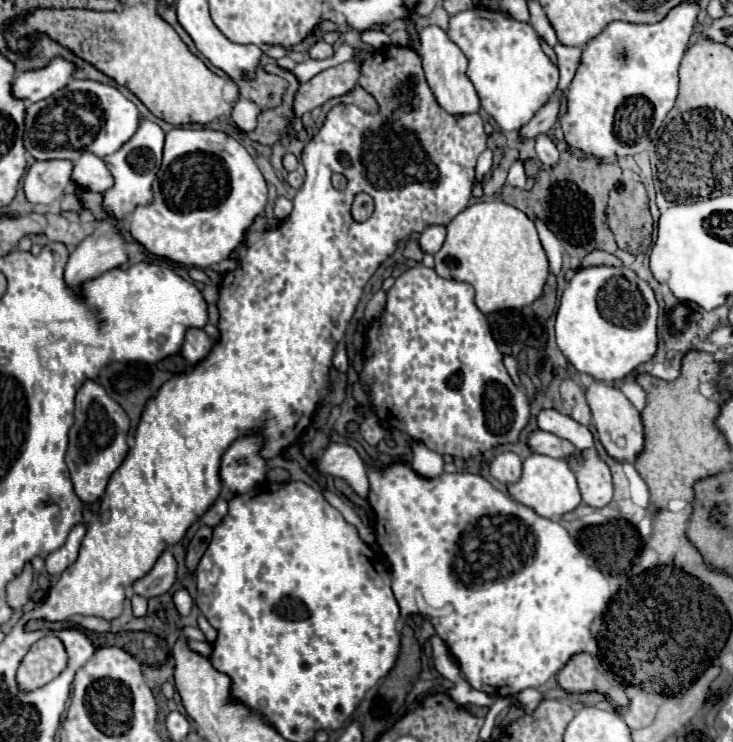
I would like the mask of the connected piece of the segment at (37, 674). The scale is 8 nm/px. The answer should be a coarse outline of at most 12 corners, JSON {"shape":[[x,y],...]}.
{"shape":[[49,635],[31,645],[15,677],[33,691],[67,667],[65,647]]}

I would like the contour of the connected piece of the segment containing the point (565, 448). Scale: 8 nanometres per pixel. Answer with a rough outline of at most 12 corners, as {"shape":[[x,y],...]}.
{"shape":[[545,431],[529,433],[533,453],[565,459],[577,453],[571,441]]}

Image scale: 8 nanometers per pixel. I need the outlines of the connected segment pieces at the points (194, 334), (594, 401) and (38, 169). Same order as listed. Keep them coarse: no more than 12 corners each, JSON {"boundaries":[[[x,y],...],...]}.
{"boundaries":[[[189,329],[181,353],[195,367],[213,341],[203,329]],[[593,381],[587,403],[607,453],[635,461],[641,413],[615,387]],[[35,161],[23,181],[31,203],[53,203],[71,187],[73,161]]]}

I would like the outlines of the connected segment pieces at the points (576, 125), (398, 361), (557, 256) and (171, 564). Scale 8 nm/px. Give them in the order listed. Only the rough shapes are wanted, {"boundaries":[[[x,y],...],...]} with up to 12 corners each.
{"boundaries":[[[699,7],[613,21],[567,93],[565,141],[599,159],[651,147]],[[401,273],[367,325],[381,423],[469,459],[531,417],[469,283]],[[537,223],[539,239],[553,275],[561,271],[563,249],[559,239]],[[163,551],[151,571],[133,583],[143,597],[167,593],[175,583],[177,561]]]}

